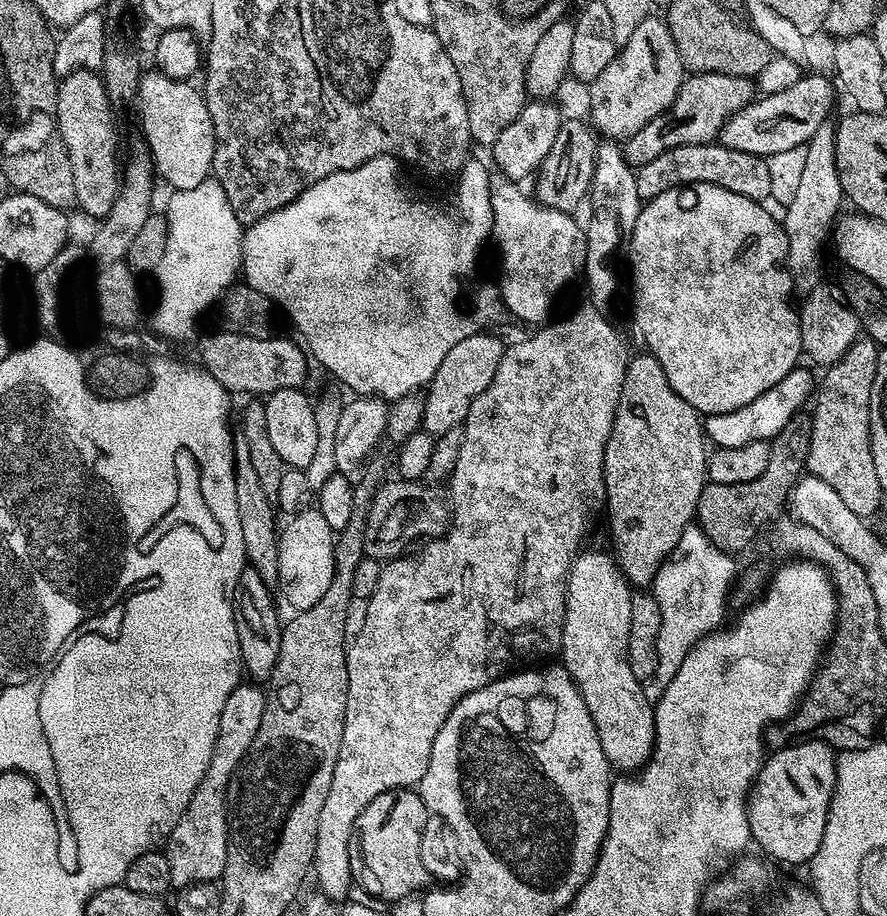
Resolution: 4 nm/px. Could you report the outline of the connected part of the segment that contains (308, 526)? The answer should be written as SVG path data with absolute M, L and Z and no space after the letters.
M304 508L295 513L282 531L276 543L276 575L280 592L294 608L293 611L310 610L319 597L324 596L336 575L336 534L324 514L318 508Z

